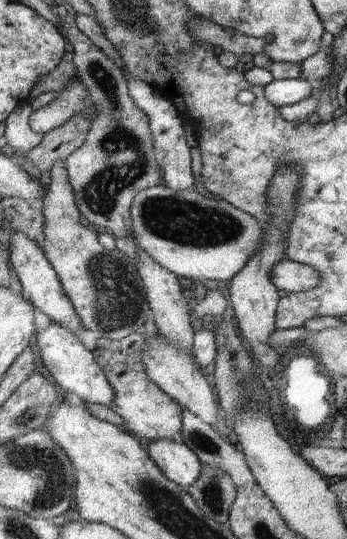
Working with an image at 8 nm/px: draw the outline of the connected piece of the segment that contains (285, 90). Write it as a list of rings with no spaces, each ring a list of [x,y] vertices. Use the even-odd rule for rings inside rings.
[[[272,79],[264,87],[264,97],[273,106],[289,106],[307,98],[312,91],[312,85],[303,79]]]

